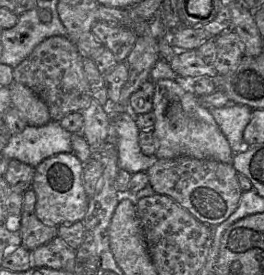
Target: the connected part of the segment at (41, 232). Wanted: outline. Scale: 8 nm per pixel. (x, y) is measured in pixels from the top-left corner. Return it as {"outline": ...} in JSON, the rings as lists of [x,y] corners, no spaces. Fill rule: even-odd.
{"outline":[[[30,188],[23,193],[21,246],[32,252],[58,237],[58,227],[42,223],[35,213],[36,194]]]}

